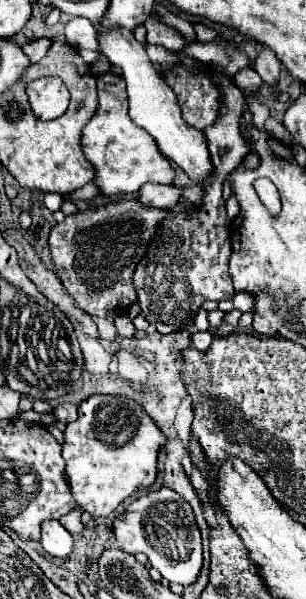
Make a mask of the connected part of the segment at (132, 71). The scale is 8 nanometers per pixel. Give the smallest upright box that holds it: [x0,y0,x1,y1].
[100,28,214,184]

